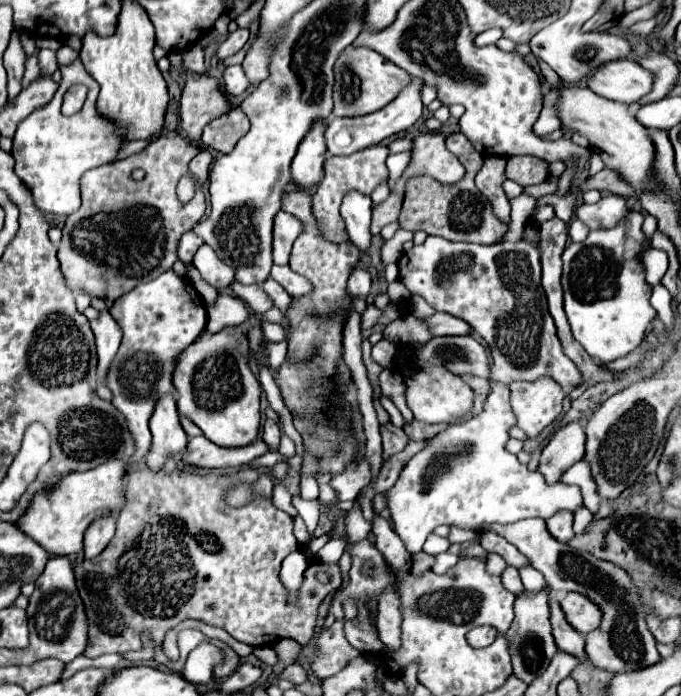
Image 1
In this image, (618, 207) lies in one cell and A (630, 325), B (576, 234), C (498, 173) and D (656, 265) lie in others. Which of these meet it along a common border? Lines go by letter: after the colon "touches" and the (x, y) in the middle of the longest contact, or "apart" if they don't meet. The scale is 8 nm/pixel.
A: touches (613, 224)
B: touches (582, 222)
C: apart
D: apart

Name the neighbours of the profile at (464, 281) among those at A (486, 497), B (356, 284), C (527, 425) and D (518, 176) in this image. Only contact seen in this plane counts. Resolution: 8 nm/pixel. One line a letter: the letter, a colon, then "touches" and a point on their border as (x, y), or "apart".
A: touches (499, 383)
B: apart
C: touches (539, 378)
D: apart

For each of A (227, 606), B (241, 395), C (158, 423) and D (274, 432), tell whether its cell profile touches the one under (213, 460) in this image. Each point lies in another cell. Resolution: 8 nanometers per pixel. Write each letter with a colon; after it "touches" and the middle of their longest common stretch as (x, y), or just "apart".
A: touches (214, 471)
B: touches (225, 446)
C: touches (185, 446)
D: touches (265, 443)

